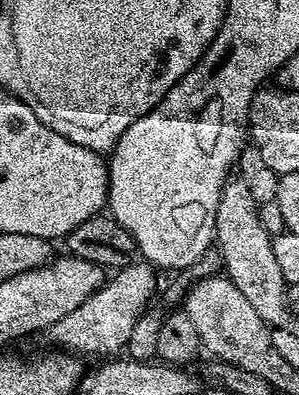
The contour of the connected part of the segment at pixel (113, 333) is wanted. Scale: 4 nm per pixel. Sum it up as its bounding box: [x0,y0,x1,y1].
[45,259,157,359]

